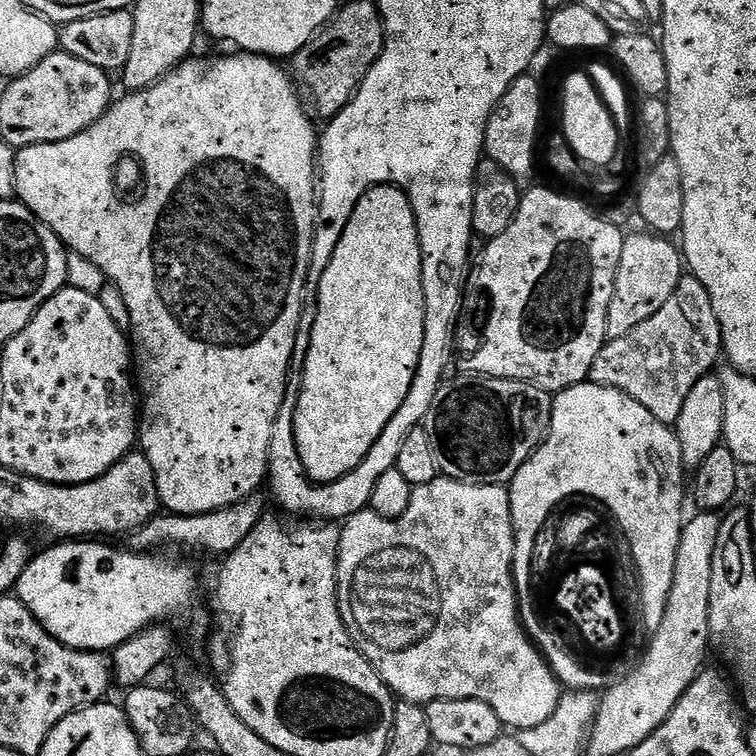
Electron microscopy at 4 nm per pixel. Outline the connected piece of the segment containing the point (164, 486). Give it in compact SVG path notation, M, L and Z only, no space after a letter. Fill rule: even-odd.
M239 50L233 51L231 54L233 56L220 56L217 60L189 58L177 66L174 71L167 72L160 81L151 84L149 88L143 88L141 92L128 92L121 100L119 97L115 103L108 107L106 114L102 118L98 118L98 122L94 122L94 126L82 130L82 134L74 134L74 138L66 138L62 142L46 142L45 144L26 146L16 152L16 161L14 162L15 199L25 204L42 223L50 226L50 230L54 230L54 234L61 240L69 253L81 256L81 258L90 258L90 262L94 262L94 266L98 266L98 270L102 270L109 285L117 288L122 294L122 298L126 298L126 310L130 310L130 322L132 323L130 340L134 345L134 380L138 385L138 400L142 405L142 411L138 416L138 444L154 470L154 482L160 503L174 516L201 516L207 512L217 512L226 506L234 506L239 500L247 500L252 493L261 491L262 485L265 483L268 474L272 427L278 418L286 394L288 367L290 358L294 354L294 338L298 334L298 318L304 301L304 287L308 281L312 239L318 215L318 128L315 128L317 125L296 87L295 80L292 79L289 69L285 65L283 68L280 65L283 63L277 62L271 56L256 56L252 52Z

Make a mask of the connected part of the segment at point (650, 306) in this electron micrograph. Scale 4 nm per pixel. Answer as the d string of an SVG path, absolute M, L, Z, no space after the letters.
M640 230L637 236L625 235L622 246L622 258L618 262L618 274L614 282L614 294L610 302L610 310L606 314L608 339L622 338L622 334L630 334L634 326L646 322L646 318L654 318L674 290L678 290L680 277L685 275L686 265L679 247L672 245L671 239L648 230Z

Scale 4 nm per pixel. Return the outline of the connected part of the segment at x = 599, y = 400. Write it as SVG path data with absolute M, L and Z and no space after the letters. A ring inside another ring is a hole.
M591 382L575 384L555 393L552 404L552 421L546 424L546 435L542 443L532 453L532 457L520 467L518 474L510 481L510 510L512 525L516 531L514 546L514 566L512 573L516 579L516 597L520 602L520 618L524 628L536 642L536 647L544 653L565 689L596 689L596 676L588 676L588 672L580 672L568 656L560 649L560 644L553 642L540 629L534 610L528 597L528 556L532 556L532 540L536 536L536 528L540 528L540 520L544 520L544 512L557 504L560 496L568 496L568 492L592 492L595 496L604 496L612 508L616 508L616 516L624 520L624 528L628 528L628 536L632 536L632 544L636 548L636 560L640 560L640 569L644 571L644 601L648 608L648 625L655 630L662 626L662 616L666 614L666 602L670 598L670 586L674 586L674 562L678 558L678 542L684 529L686 511L684 512L684 496L686 500L686 480L684 475L684 455L682 446L678 446L675 431L669 425L658 422L642 402L634 402L630 394L622 394L622 390L614 390L610 386L598 386Z

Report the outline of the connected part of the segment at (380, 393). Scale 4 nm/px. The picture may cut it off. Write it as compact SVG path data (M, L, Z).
M379 184L358 198L358 206L354 206L354 214L350 214L350 222L342 230L342 238L338 238L338 246L334 246L334 254L330 258L330 266L322 274L322 282L316 291L318 314L314 318L314 330L310 334L310 350L306 354L306 370L302 378L302 390L298 398L298 406L294 414L294 430L298 454L302 458L304 473L313 484L329 484L346 474L350 474L370 454L370 446L378 442L378 434L386 430L386 422L398 414L398 406L406 402L406 394L410 394L410 386L414 382L414 374L418 370L418 358L422 354L422 338L424 337L424 279L422 278L422 250L418 238L418 226L412 209L412 199L404 193L403 188L394 184Z

